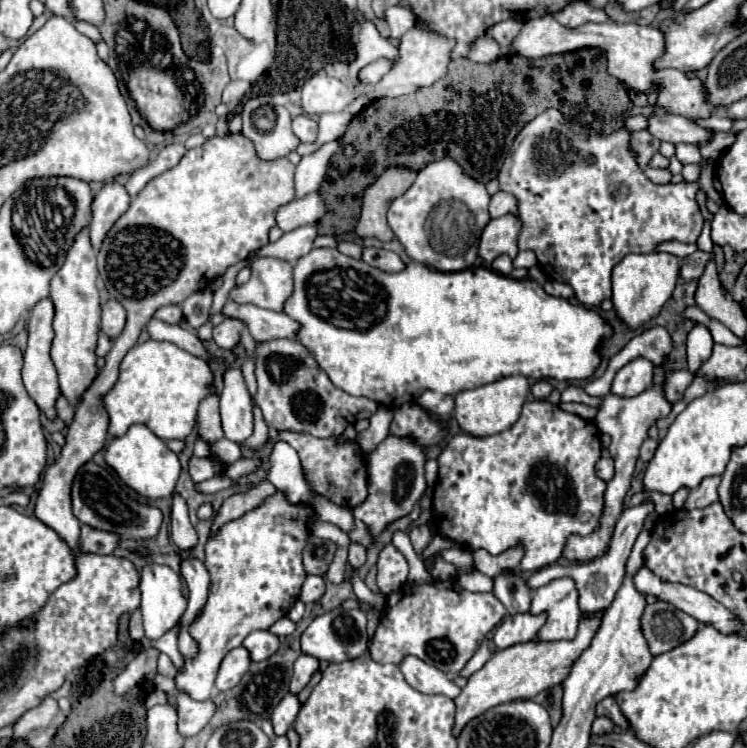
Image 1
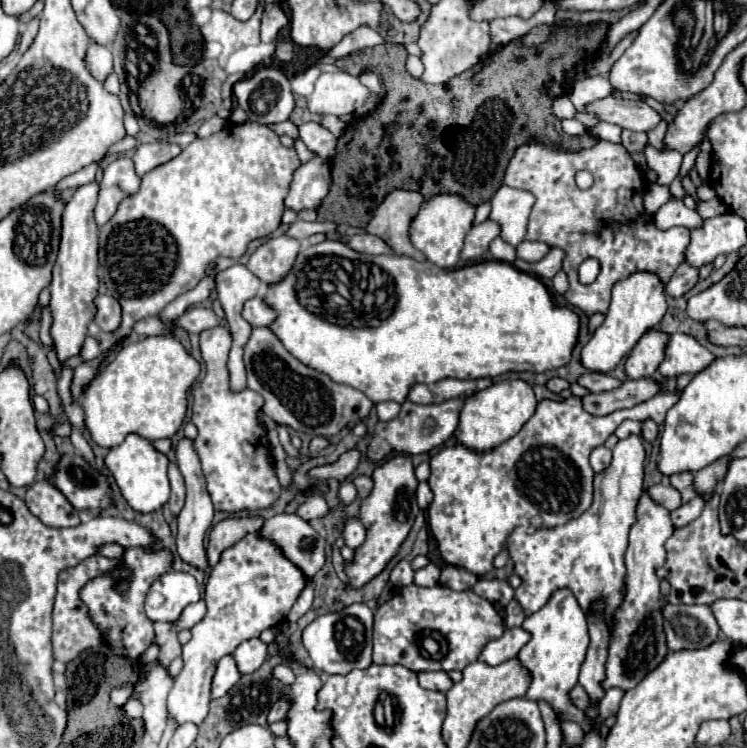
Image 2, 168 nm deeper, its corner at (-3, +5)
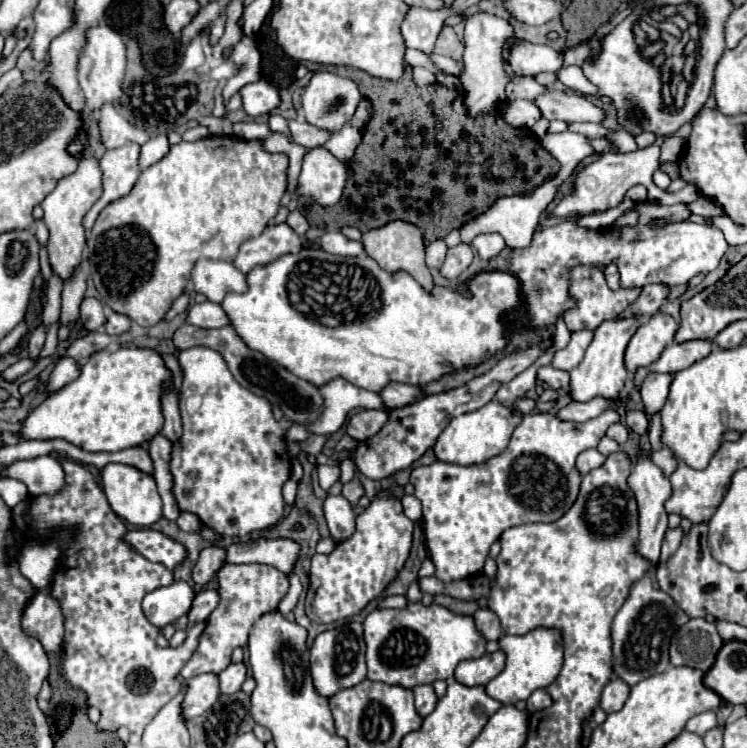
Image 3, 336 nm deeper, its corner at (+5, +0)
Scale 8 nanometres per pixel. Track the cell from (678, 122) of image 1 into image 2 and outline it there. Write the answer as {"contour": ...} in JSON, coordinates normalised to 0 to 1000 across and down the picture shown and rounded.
{"contour":[[[811,130],[803,135],[795,135],[793,140],[784,143],[784,148],[798,151],[806,162],[825,164],[835,172],[846,175],[873,175],[889,156],[876,148],[870,140],[859,135],[838,135],[838,132],[825,132],[825,130]]]}

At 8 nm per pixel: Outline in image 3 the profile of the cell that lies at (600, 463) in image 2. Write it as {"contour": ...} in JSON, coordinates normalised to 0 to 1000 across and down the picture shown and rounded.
{"contour":[[[790,599],[790,602],[782,602],[782,604],[774,610],[771,626],[774,626],[774,631],[782,636],[782,634],[787,634],[790,628],[806,623],[809,615],[811,615],[809,607],[803,607],[798,599]]]}

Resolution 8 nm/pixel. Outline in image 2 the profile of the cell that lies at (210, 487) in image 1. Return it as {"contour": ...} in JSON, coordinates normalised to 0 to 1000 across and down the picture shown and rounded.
{"contour":[[[244,587],[236,598],[236,611],[238,611],[238,624],[241,624],[241,632],[246,635],[249,640],[249,675],[246,680],[241,683],[238,689],[238,715],[236,715],[236,729],[238,729],[238,745],[257,755],[260,761],[268,761],[268,763],[278,763],[281,755],[278,755],[278,745],[276,745],[276,734],[273,734],[273,715],[284,699],[284,689],[286,689],[286,675],[284,675],[284,667],[278,662],[278,654],[276,654],[276,643],[273,643],[273,632],[268,627],[268,616],[257,600],[257,590],[254,587]]]}

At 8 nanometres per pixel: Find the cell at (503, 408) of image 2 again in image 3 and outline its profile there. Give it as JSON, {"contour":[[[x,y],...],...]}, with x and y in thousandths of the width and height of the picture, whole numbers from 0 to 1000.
{"contour":[[[659,535],[653,537],[653,543],[645,543],[635,551],[624,551],[618,556],[605,559],[605,564],[592,575],[586,591],[581,594],[581,610],[589,618],[602,618],[616,623],[645,620],[653,612],[669,607],[675,596],[680,596],[680,588],[693,567],[696,567],[696,559],[685,553],[685,545],[677,545],[675,540]]]}

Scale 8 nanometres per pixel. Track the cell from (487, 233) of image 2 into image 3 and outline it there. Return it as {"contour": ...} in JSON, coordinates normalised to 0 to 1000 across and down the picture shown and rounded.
{"contour":[[[618,324],[618,326],[613,326],[613,329],[608,329],[608,332],[600,334],[597,348],[594,348],[592,358],[589,358],[589,366],[594,372],[600,372],[600,374],[613,372],[616,366],[621,366],[627,361],[627,356],[632,353],[632,345],[635,345],[632,332]]]}

